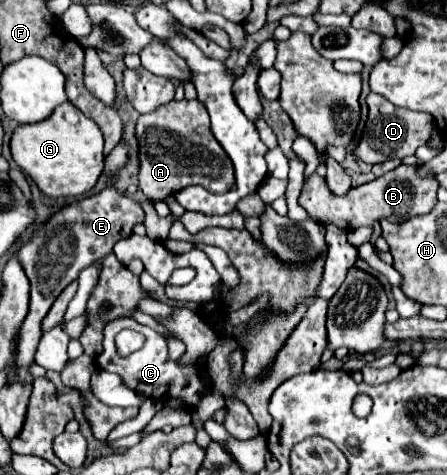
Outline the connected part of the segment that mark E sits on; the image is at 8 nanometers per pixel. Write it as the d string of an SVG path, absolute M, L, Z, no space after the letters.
M106 186L106 190L102 190L100 194L88 196L80 202L62 208L58 214L54 214L46 224L38 228L38 232L28 244L22 246L22 252L18 252L18 260L30 280L32 298L30 298L30 312L20 328L20 340L18 340L16 380L20 384L32 384L34 380L30 374L30 366L34 364L34 354L42 338L42 320L48 314L54 300L60 296L60 292L72 280L76 280L78 274L88 264L108 256L114 244L130 236L132 228L142 222L144 222L142 206L130 196L118 192L114 186Z

